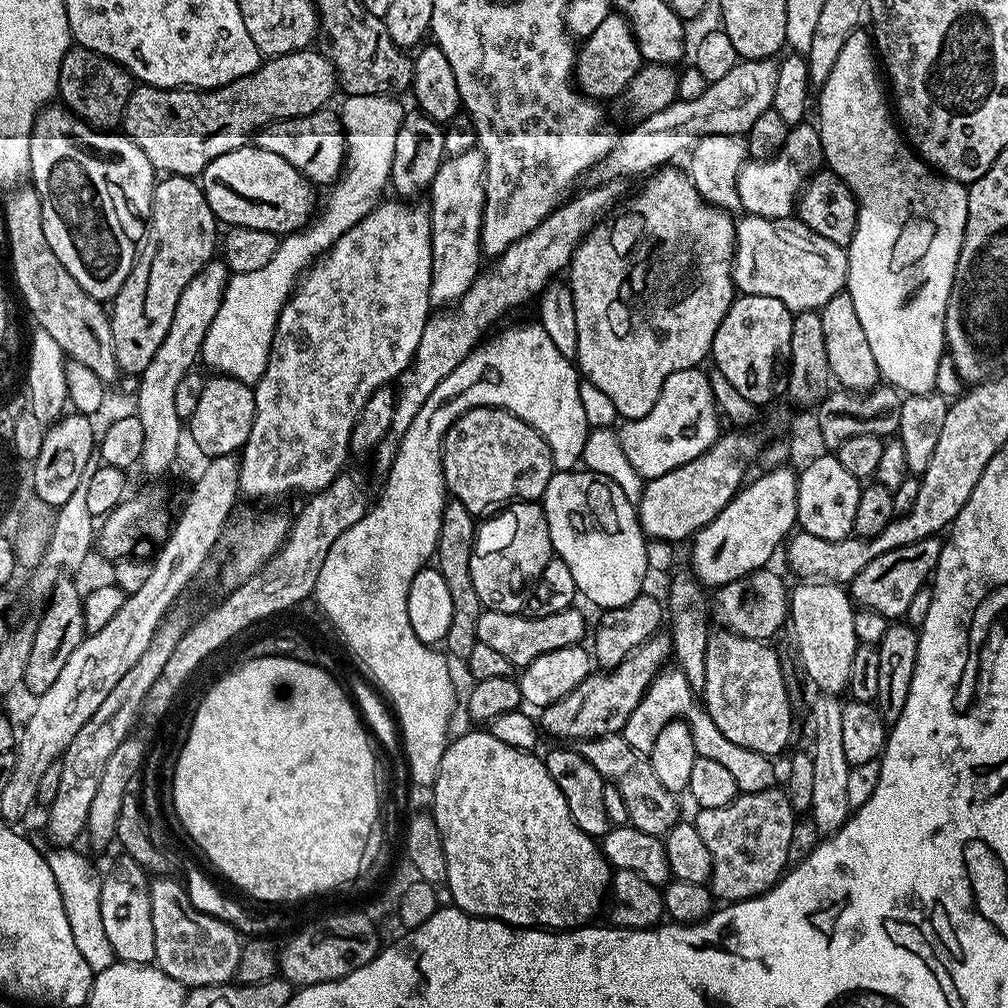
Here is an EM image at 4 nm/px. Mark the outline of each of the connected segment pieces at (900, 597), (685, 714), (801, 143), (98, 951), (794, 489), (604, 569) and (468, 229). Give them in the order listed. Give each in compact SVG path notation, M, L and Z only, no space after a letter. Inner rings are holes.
M931 536L922 542L878 554L878 558L874 558L874 562L870 562L870 566L852 580L850 595L853 601L860 608L869 608L889 618L907 617L914 594L918 594L918 590L925 587L926 581L935 573L941 543L940 536Z
M676 666L661 671L646 694L642 694L642 702L634 706L634 714L630 714L622 735L624 741L636 752L648 754L651 753L654 738L662 731L662 726L671 720L683 719L688 721L692 731L697 756L719 762L734 778L737 793L761 792L777 783L773 757L758 754L758 750L746 750L746 746L738 746L738 742L730 742L730 738L726 738L726 734L714 726L714 718L710 718L708 711L698 703L697 693L693 692L690 682L686 682L686 674L682 674Z
M811 122L789 127L786 142L766 160L749 159L737 176L737 192L742 209L749 216L787 220L793 215L800 190L809 176L821 167L820 133Z
M64 850L61 856L48 856L48 865L54 874L54 882L60 891L60 897L66 910L66 918L70 922L70 930L74 934L74 946L78 946L82 958L92 968L93 973L106 970L115 960L116 955L110 946L110 938L106 938L106 926L102 926L102 910L100 909L100 889L97 881L84 880L84 860L76 850Z
M781 466L761 471L757 480L749 479L726 505L718 518L691 537L692 565L690 571L705 589L715 590L734 582L759 568L769 567L772 555L797 527L798 476L791 467Z
M589 470L553 471L542 497L542 507L550 530L552 551L558 559L566 562L566 566L570 566L576 591L581 597L597 604L600 610L607 610L626 606L642 595L645 591L644 575L648 576L650 572L646 537L636 515L636 504L628 500L611 478Z
M479 147L442 161L430 185L431 196L432 204L428 208L432 227L430 298L433 305L452 306L470 290L482 271L480 227L484 217L484 154Z

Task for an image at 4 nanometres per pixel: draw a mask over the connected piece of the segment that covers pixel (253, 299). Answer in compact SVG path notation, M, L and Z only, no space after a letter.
M395 95L391 96L348 96L345 104L338 108L341 124L344 125L344 142L346 145L346 167L339 181L331 185L328 201L323 201L322 211L311 222L304 225L299 232L289 232L280 240L280 249L262 266L262 270L253 272L237 272L229 275L228 285L224 291L222 306L218 306L218 314L214 314L214 322L210 322L210 330L206 330L204 344L200 347L203 363L212 367L213 373L232 376L243 384L255 385L268 365L268 355L272 349L274 330L278 322L278 314L284 309L284 303L292 295L298 278L303 276L328 249L350 230L366 214L376 209L381 203L386 189L392 179L392 163L394 162L394 141L398 139L398 130L402 126L405 105L399 104Z

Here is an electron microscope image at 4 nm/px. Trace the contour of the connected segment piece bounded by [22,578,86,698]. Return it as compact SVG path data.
M62 578L52 590L48 607L39 613L37 634L34 635L34 646L31 647L30 658L27 659L23 687L33 692L33 697L39 698L43 692L54 686L58 674L62 674L62 666L70 659L70 654L78 650L84 641L84 602L75 589L72 578Z

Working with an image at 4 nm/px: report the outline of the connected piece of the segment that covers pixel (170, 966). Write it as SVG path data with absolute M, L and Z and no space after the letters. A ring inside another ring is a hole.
M168 874L161 875L148 885L150 922L154 922L156 967L189 989L229 983L238 970L241 933L226 922L198 910L194 902L190 902L187 887L170 877Z

